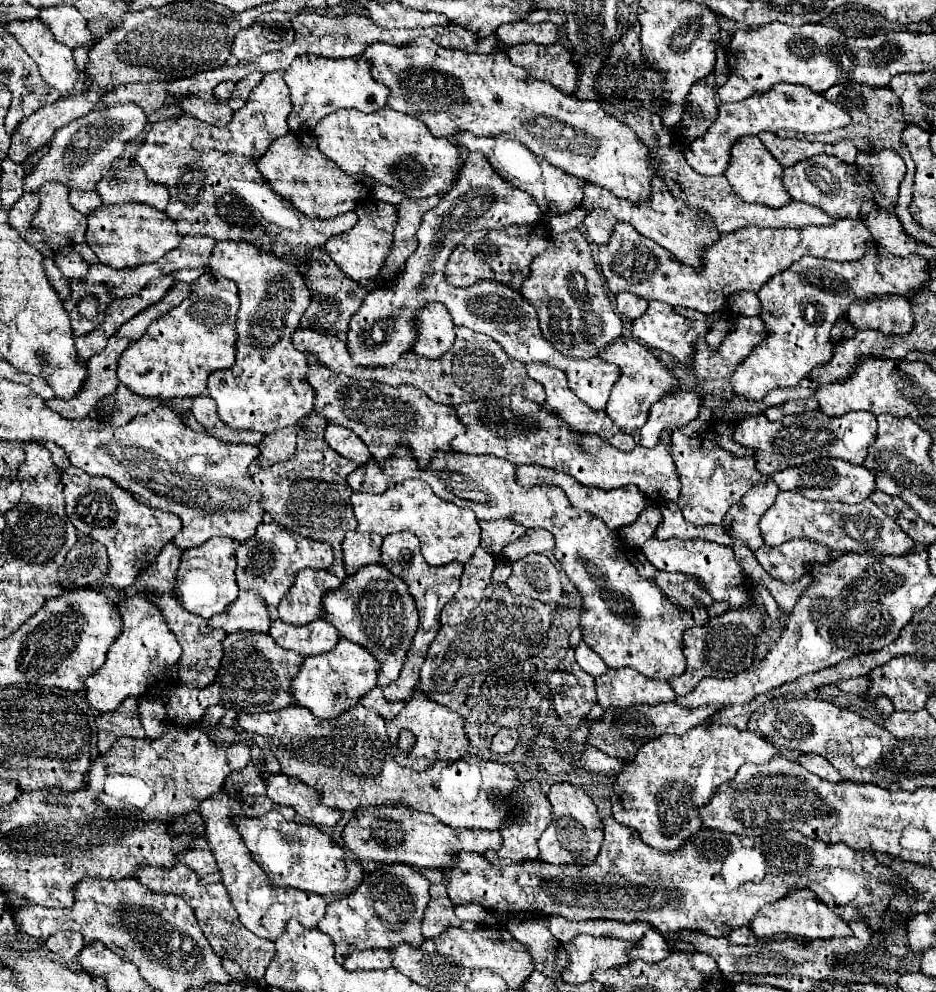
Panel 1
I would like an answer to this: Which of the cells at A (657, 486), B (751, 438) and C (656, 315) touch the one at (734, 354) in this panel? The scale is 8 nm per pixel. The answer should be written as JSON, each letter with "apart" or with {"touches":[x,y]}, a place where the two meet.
{"A":"apart","B":"apart","C":{"touches":[693,352]}}

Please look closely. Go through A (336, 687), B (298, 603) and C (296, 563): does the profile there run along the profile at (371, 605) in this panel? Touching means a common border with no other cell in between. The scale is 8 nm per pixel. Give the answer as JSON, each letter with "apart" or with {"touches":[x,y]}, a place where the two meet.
{"A":{"touches":[368,652]},"B":{"touches":[327,592]},"C":"apart"}

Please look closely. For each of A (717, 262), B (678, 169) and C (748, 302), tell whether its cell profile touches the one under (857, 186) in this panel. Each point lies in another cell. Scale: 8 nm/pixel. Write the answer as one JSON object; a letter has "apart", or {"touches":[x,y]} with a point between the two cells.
{"A":{"touches":[851,218]},"B":{"touches":[815,206]},"C":"apart"}

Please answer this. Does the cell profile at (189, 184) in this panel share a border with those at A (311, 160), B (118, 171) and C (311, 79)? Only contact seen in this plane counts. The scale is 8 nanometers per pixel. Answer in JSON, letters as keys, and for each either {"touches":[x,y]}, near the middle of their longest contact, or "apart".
{"A":{"touches":[287,198]},"B":{"touches":[152,181]},"C":{"touches":[289,99]}}

